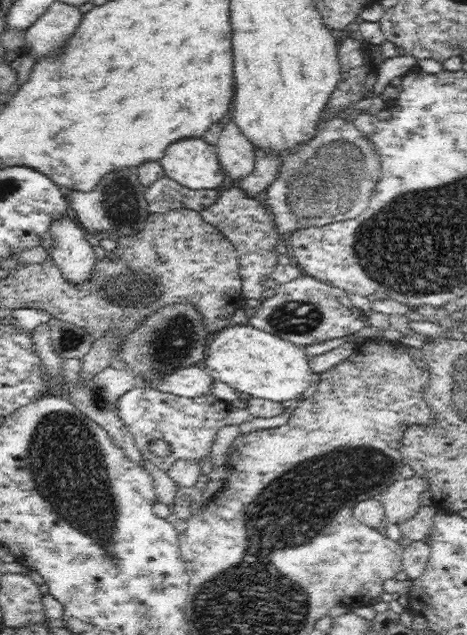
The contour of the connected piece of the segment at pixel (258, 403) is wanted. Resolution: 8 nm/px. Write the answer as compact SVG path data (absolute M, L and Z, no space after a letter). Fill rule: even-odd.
M138 385L120 396L117 408L120 419L132 434L140 453L154 466L167 472L171 463L178 459L190 459L196 464L202 459L209 462L212 444L218 431L225 425L232 423L239 426L255 417L271 418L287 410L281 402L264 398L251 397L247 405L245 409L234 408L231 403L218 399L212 393L188 398L158 390L154 386ZM157 441L164 441L170 445L172 454L169 457L159 458L151 452L151 445Z

